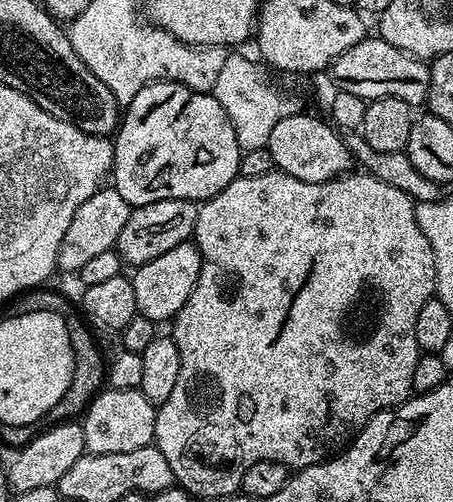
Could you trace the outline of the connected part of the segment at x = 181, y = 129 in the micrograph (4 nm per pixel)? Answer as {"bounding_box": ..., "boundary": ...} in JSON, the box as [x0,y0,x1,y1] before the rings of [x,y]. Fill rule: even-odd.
{"bounding_box":[111,83,242,208],"boundary":[[[149,83],[143,89],[139,89],[139,93],[135,93],[135,101],[128,103],[127,110],[121,116],[120,124],[113,139],[111,183],[112,186],[116,187],[119,197],[123,197],[123,201],[129,203],[130,208],[142,207],[148,203],[167,201],[168,199],[204,201],[215,197],[223,189],[227,189],[227,185],[231,185],[231,181],[237,178],[241,170],[242,154],[239,141],[235,141],[235,129],[227,118],[227,112],[223,109],[223,105],[219,105],[219,101],[213,94],[207,91],[196,91],[182,83]]]}

